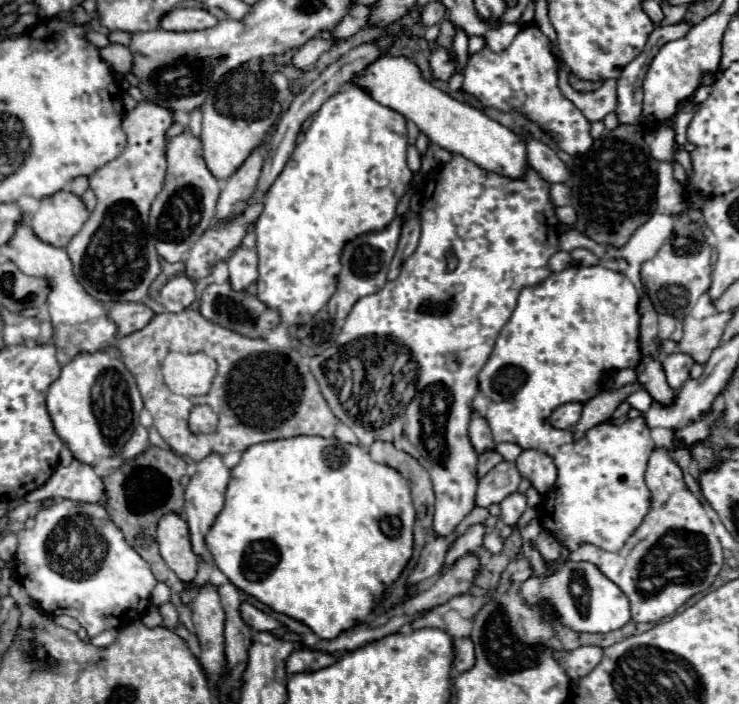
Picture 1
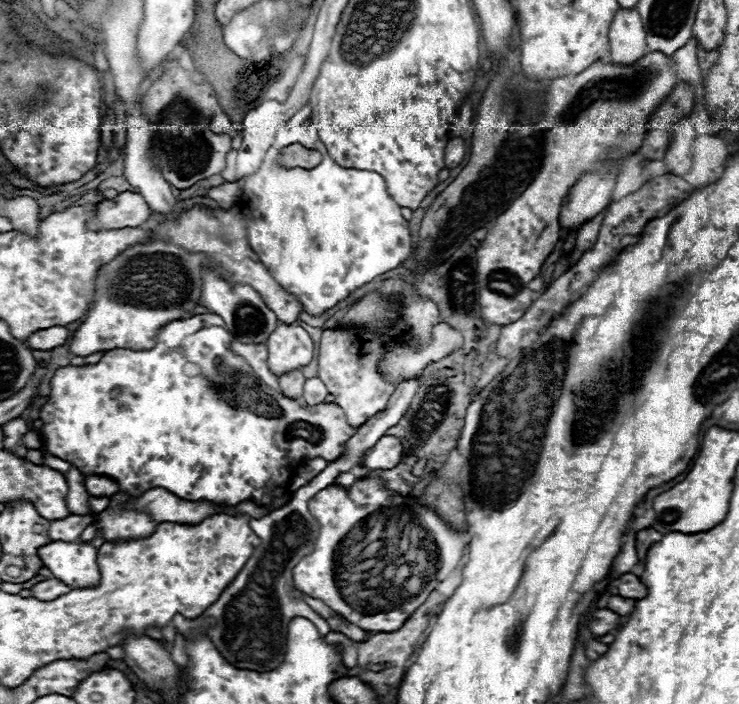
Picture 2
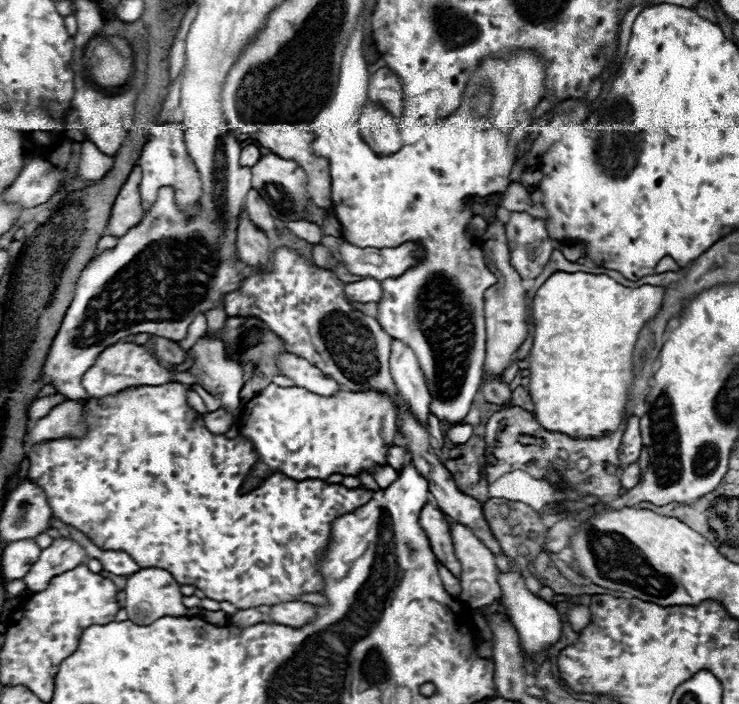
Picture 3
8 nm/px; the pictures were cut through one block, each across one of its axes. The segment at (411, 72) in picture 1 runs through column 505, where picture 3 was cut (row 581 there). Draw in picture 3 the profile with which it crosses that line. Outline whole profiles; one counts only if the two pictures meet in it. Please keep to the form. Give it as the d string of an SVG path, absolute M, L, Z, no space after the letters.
M140 568L132 576L126 578L126 612L128 620L134 624L152 624L162 616L186 616L186 606L182 604L180 584L160 568Z

